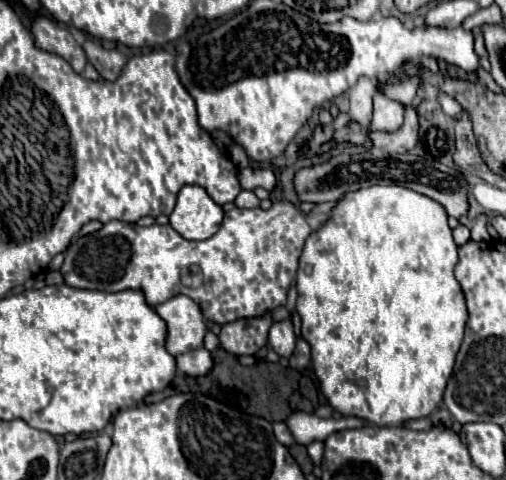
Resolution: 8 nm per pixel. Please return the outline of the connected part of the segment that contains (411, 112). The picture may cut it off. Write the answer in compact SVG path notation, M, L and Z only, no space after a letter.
M405 105L405 121L397 131L371 131L369 139L373 147L379 147L383 153L409 153L417 143L417 111L411 105Z

